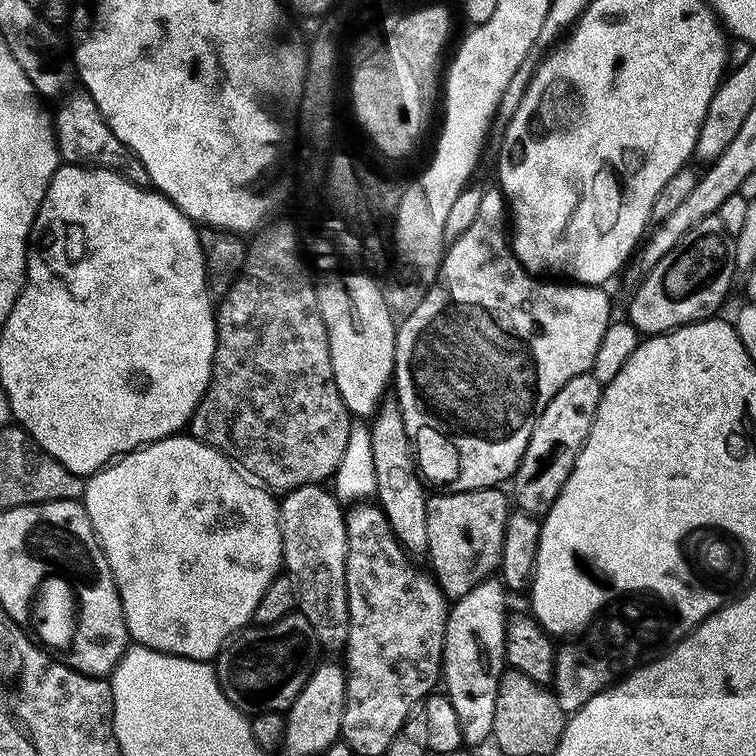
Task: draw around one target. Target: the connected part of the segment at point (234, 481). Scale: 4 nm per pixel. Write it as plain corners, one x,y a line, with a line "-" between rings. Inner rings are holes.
191,434
167,436
164,440
156,440
152,444
136,448
87,477
82,503
92,523
92,529
96,532
96,539
100,541
100,549
106,554
106,562
110,562
110,574
114,574
114,582
118,586
118,598
122,602
122,614
126,618
128,635
137,645
159,652
169,652
171,656
185,656
191,660
208,662
220,655
221,648
237,632
252,624
254,606
258,606
258,601
262,599
262,594
266,594
266,586
272,579
281,575
284,562
280,505
277,497
271,495
275,496
267,487
257,486
247,475
242,474
241,469
223,452
194,439

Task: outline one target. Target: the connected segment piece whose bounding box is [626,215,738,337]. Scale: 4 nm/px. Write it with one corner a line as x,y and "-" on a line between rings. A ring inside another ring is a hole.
719,215
702,218
698,226
682,234
678,246
670,249
649,272
643,273
644,281
628,304
626,319
645,337
650,337
715,317
728,294
732,275
737,272
734,244

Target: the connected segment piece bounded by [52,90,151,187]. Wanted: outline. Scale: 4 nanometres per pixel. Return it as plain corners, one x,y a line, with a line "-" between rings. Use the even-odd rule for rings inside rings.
83,90
71,92
61,97
56,114
54,112
52,116
53,139
60,152
61,161
67,164
114,168
135,185
149,187
151,180
145,167
137,156
128,151
122,141
113,134
93,99

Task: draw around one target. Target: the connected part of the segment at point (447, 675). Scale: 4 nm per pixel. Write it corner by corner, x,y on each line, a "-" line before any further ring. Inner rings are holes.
489,578
448,609
442,661
442,688
458,714
464,744
484,744
492,740
494,706
498,702
500,678
506,671
504,626
510,615
509,593
504,581

